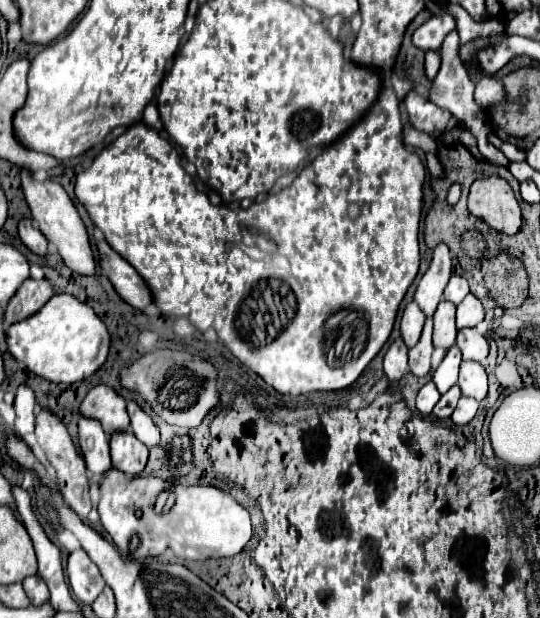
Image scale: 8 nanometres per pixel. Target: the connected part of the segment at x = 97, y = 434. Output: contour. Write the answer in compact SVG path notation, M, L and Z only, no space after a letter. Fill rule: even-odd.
M79 417L79 445L87 463L89 473L95 477L95 483L101 475L105 475L113 465L109 457L109 439L97 421L85 421Z

